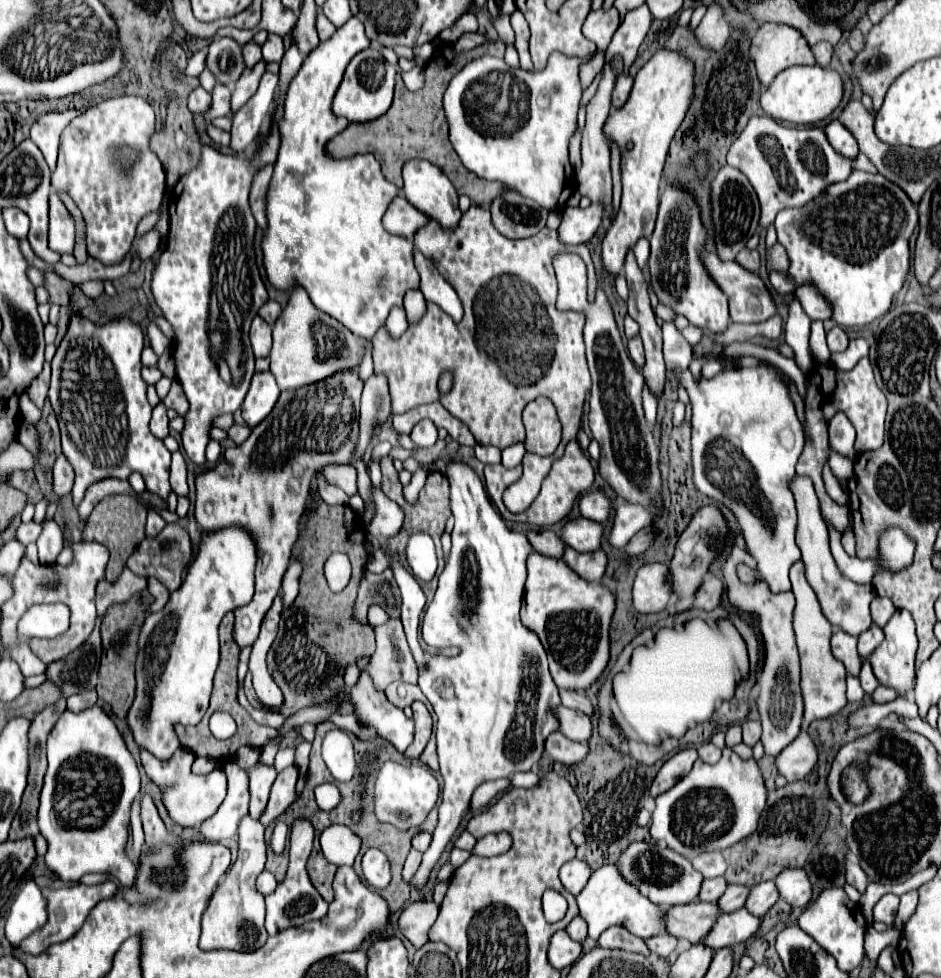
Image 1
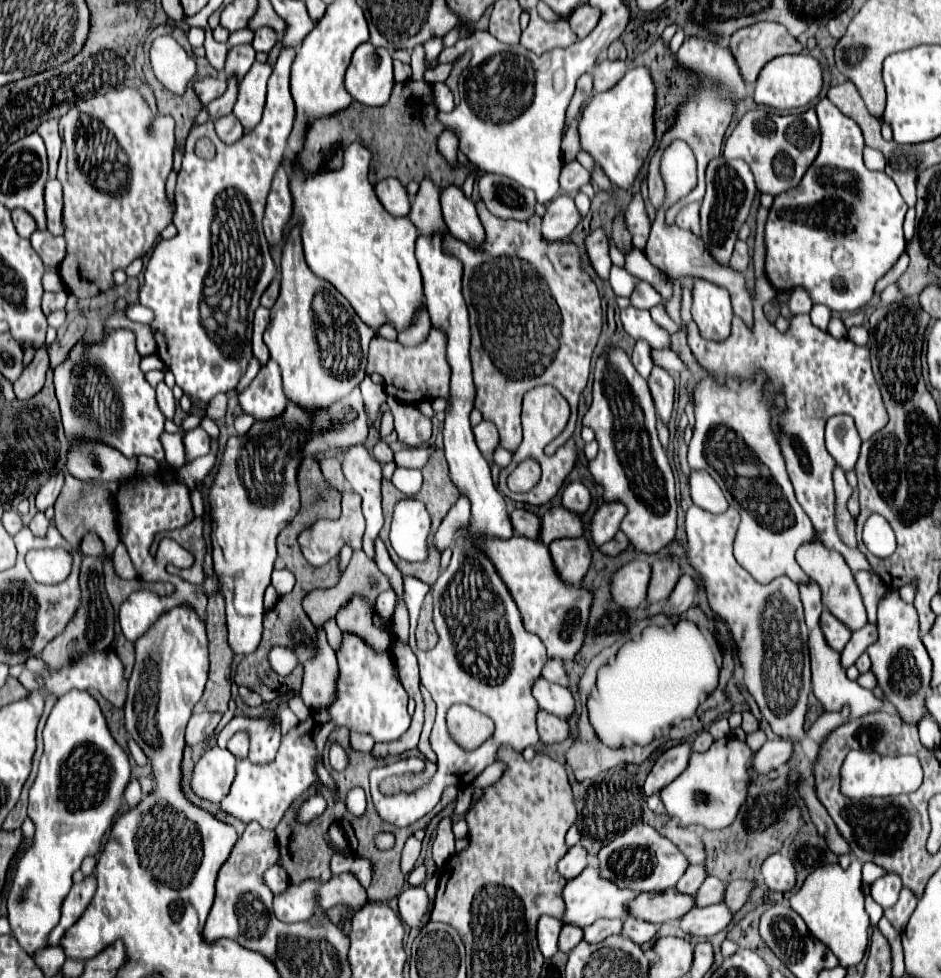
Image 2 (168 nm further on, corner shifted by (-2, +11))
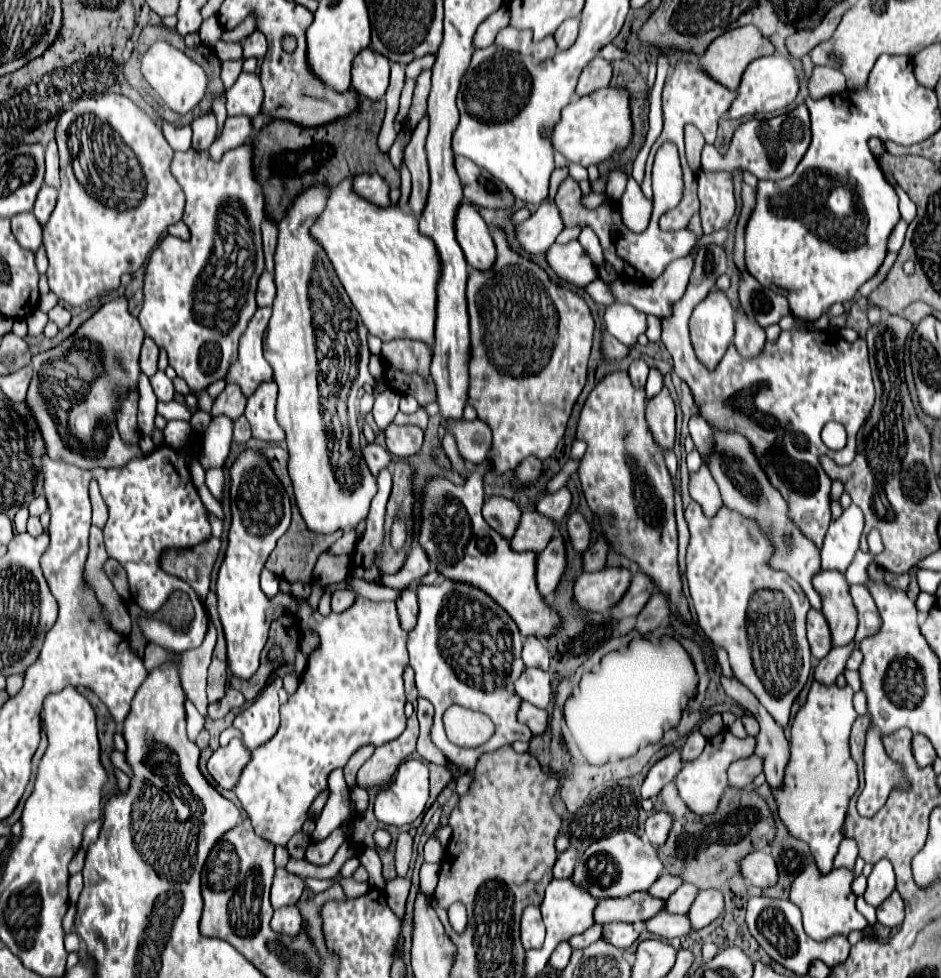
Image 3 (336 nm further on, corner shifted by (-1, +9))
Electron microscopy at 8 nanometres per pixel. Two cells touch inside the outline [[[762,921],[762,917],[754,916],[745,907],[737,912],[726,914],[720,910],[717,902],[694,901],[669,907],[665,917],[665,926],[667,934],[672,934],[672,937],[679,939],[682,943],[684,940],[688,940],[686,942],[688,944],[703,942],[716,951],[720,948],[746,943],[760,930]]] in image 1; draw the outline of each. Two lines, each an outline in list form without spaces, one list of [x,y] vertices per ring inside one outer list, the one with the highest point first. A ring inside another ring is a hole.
[[[694,901],[668,908],[665,917],[667,934],[684,943],[703,942],[709,931],[723,913],[717,902]]]
[[[745,907],[730,914],[722,913],[704,938],[703,944],[714,951],[746,943],[762,926],[762,917],[749,913]]]

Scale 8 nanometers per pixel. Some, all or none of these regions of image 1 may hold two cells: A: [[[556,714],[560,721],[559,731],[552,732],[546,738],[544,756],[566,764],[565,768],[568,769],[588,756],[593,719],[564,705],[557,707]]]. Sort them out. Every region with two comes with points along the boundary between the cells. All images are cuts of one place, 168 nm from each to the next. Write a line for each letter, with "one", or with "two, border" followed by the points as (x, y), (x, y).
A: two, border (558, 731), (569, 739), (588, 743)

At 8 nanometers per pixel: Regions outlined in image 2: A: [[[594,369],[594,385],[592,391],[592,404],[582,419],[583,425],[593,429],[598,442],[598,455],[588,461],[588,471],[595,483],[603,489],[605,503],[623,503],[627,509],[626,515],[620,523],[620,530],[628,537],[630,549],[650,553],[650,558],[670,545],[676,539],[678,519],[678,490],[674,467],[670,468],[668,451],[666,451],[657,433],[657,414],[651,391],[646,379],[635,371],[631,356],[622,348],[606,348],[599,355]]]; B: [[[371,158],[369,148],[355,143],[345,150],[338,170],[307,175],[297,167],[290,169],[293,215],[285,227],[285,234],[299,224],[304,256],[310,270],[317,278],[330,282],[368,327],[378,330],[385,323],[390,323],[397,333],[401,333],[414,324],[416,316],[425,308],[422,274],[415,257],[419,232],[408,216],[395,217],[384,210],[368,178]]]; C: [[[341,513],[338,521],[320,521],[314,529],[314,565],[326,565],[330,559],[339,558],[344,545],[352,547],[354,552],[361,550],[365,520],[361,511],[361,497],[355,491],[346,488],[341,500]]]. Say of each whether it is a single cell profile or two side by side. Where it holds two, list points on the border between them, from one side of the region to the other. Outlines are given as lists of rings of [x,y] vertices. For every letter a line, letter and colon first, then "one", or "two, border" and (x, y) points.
A: one
B: one
C: one

